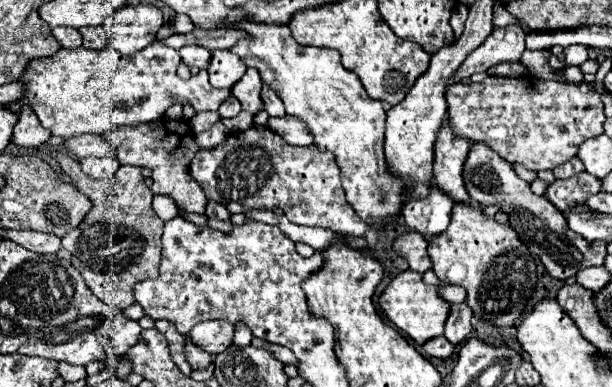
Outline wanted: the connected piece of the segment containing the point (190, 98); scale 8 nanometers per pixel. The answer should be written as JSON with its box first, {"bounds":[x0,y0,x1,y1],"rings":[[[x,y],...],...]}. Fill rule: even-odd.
{"bounds":[18,42,230,138],"rings":[[[152,42],[144,52],[136,56],[120,56],[114,48],[90,50],[90,48],[60,48],[54,56],[32,60],[24,74],[18,78],[26,86],[20,102],[28,104],[40,124],[58,138],[74,134],[104,134],[124,124],[142,124],[164,116],[166,108],[174,102],[190,104],[196,112],[216,112],[230,92],[212,88],[206,70],[182,80],[176,76],[180,64],[178,50]],[[120,102],[122,106],[114,106]]]}

